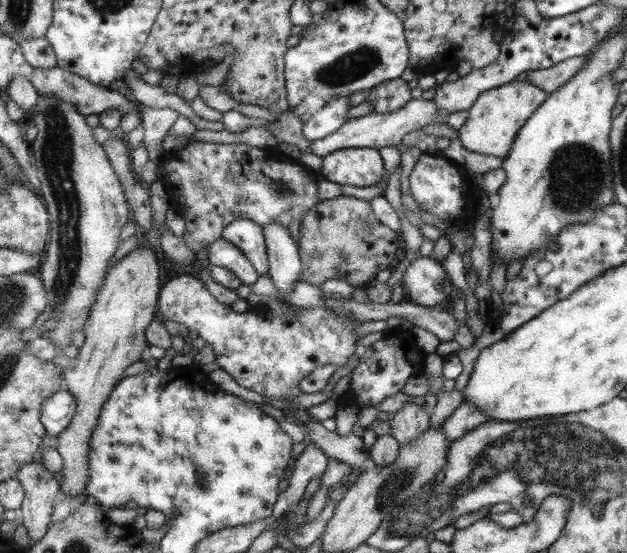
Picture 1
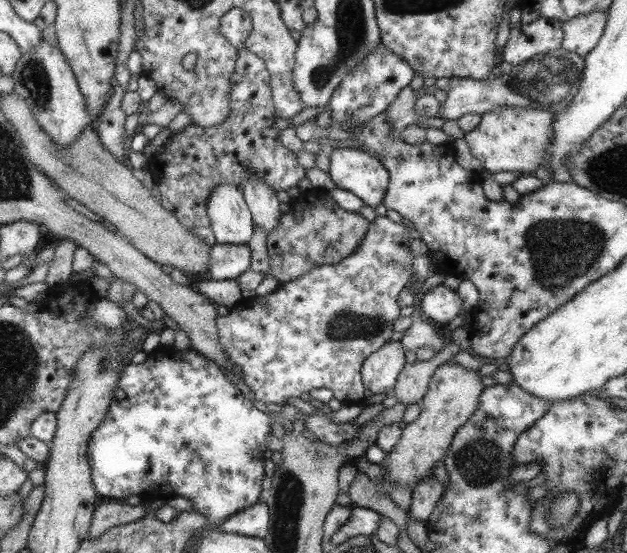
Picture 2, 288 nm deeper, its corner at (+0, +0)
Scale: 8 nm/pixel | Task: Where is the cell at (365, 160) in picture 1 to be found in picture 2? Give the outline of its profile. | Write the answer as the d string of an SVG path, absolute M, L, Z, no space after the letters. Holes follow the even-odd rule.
M331 148L329 158L329 176L337 188L355 194L365 206L383 204L389 172L379 160L355 148Z

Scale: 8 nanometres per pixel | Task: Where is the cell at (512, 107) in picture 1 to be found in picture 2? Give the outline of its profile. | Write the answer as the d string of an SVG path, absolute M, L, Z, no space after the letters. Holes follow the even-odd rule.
M499 106L481 116L479 126L465 134L473 158L483 164L483 170L493 172L533 172L549 158L553 114L547 110Z

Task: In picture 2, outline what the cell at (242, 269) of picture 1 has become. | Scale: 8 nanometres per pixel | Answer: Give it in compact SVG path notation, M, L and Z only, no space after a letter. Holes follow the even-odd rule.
M213 244L209 254L211 280L235 280L251 266L251 248L247 244Z

